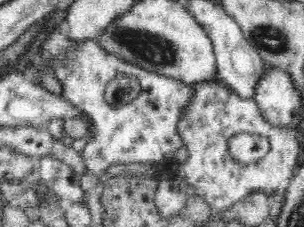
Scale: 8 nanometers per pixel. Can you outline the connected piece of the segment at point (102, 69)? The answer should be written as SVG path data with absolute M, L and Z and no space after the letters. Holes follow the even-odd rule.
M55 28L49 39L41 45L47 58L55 60L54 72L63 89L62 97L88 114L94 124L94 139L88 139L81 151L87 167L85 175L80 177L84 191L99 188L111 165L147 161L166 163L167 159L173 157L175 149L184 145L178 136L178 121L194 97L194 89L190 84L127 63L114 53L107 53L97 41L83 41L83 45L76 45L68 41L68 37L59 32L59 28ZM119 73L135 75L142 90L131 102L117 102L113 106L106 102L103 93L107 83Z

